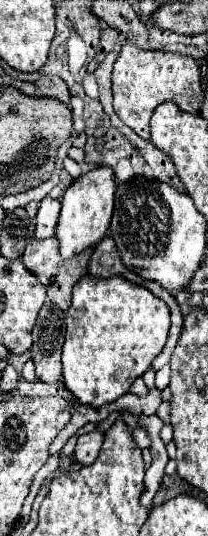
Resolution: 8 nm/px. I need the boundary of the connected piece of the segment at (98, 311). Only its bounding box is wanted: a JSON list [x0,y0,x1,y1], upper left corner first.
[63,275,169,407]

